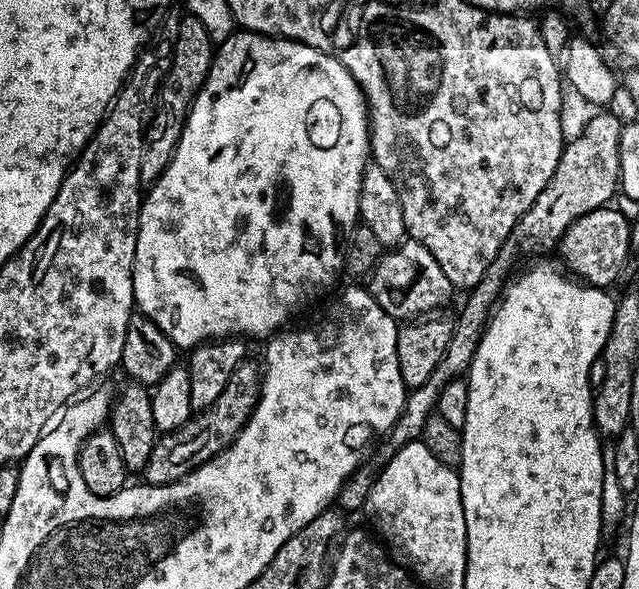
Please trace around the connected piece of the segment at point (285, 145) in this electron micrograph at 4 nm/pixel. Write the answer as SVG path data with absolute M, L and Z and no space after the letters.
M243 29L233 32L217 43L208 76L190 105L176 152L168 168L164 168L162 175L145 191L142 199L134 253L135 307L179 348L193 348L203 342L231 336L269 339L287 325L285 322L309 298L328 289L337 280L338 273L343 273L348 235L360 222L360 184L370 157L370 120L366 97L341 57L306 46L303 42L294 42L291 38L255 34L252 30Z

